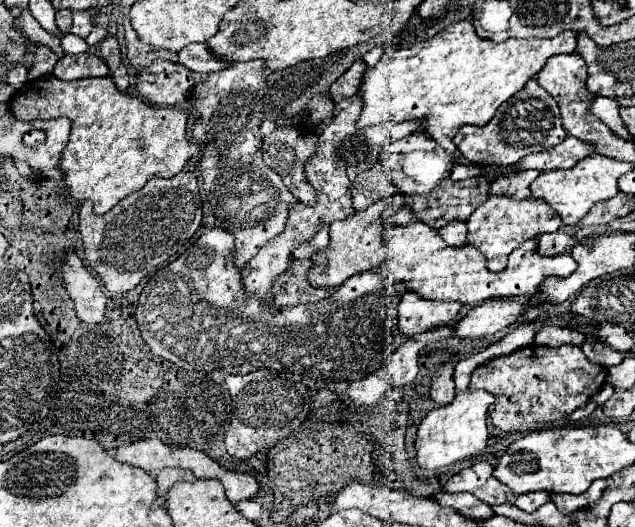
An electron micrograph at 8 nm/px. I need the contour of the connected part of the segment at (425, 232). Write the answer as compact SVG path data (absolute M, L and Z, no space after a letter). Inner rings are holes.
M402 207L394 213L386 211L384 227L386 261L378 267L378 273L390 283L404 283L410 291L430 301L460 301L462 305L476 307L486 299L514 299L522 295L536 295L540 291L540 285L548 277L568 277L576 269L570 253L554 257L538 255L538 241L530 239L512 251L506 271L494 275L492 271L488 271L486 261L472 245L448 247L446 241L436 233L436 229L430 229L414 217L410 207Z

